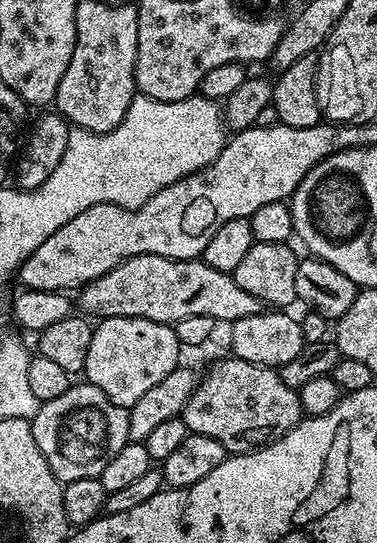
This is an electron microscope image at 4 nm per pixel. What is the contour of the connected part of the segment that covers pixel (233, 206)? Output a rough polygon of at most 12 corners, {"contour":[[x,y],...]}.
{"contour":[[355,124],[253,126],[140,208],[99,204],[22,262],[71,293],[148,252],[203,257],[219,221],[287,201]]}

